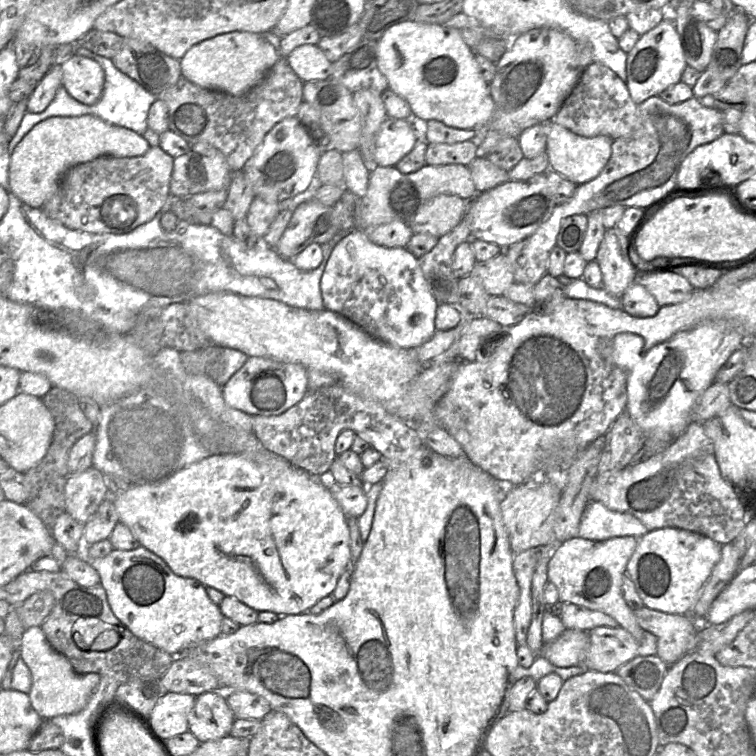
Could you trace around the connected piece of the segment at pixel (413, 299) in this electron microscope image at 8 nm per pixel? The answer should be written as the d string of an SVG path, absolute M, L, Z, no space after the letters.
M358 227L349 231L344 236L344 238L334 247L321 277L320 289L325 309L345 316L350 321L357 324L360 328L369 333L371 336L386 344L404 349L416 348L428 341L436 332L435 316L438 305L440 304L432 294L429 285L423 276L423 272L421 270L418 259L406 248L387 248L373 243L369 239L366 231Z

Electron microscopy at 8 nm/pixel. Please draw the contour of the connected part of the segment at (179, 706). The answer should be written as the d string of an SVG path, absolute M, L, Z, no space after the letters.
M168 692L150 713L150 722L155 732L166 740L189 730L188 714L195 704L190 694Z

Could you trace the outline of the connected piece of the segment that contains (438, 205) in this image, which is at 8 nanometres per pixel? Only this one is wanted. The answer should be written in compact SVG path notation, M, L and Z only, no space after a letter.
M439 194L418 207L407 224L414 234L441 237L462 222L469 201L455 195Z

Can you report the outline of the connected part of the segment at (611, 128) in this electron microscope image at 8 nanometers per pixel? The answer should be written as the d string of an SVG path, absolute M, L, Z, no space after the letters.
M592 62L565 99L553 121L584 137L608 136L612 140L630 137L641 127L637 104L631 99L625 82L610 68Z

